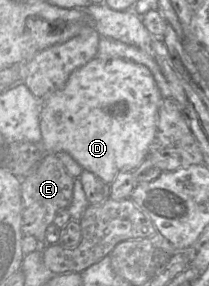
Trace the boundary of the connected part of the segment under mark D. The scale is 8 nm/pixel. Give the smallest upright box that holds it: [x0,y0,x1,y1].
[39,57,163,185]

